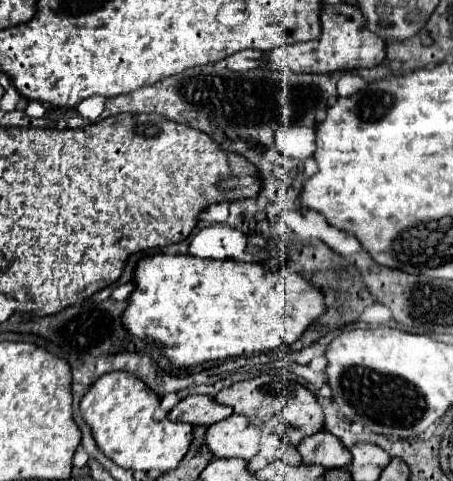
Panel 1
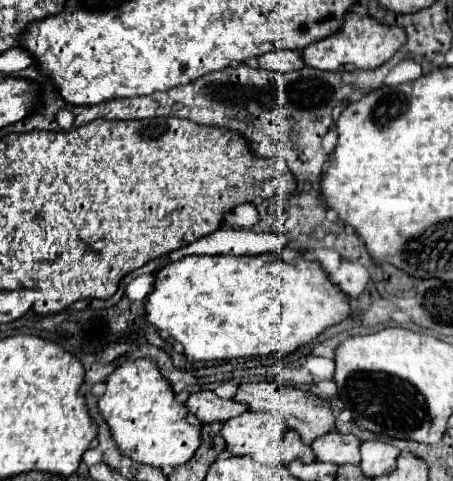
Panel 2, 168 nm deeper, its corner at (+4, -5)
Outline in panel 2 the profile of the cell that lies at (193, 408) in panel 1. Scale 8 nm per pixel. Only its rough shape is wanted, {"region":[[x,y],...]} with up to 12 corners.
{"region":[[214,391],[192,393],[184,405],[200,423],[228,421],[248,409]]}

